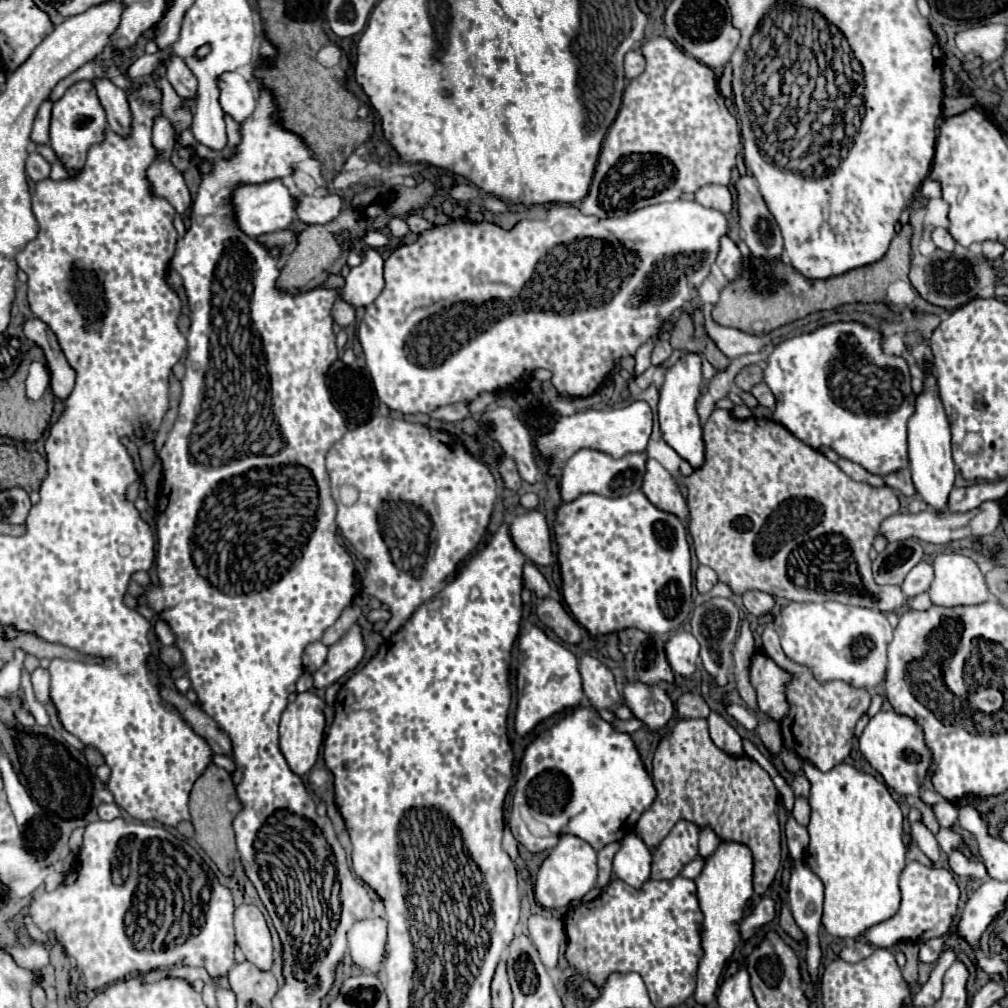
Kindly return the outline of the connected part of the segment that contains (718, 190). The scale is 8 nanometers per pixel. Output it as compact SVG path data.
M704 185L696 191L694 199L700 205L704 205L708 209L716 209L720 213L730 213L730 209L732 209L730 189L722 187L722 185Z

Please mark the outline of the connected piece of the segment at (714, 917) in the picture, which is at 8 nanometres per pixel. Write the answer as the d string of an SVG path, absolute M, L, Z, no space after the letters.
M720 843L718 851L714 851L710 859L706 859L702 873L698 879L694 879L694 883L698 887L698 901L704 913L704 925L702 925L704 957L698 967L694 999L698 1005L710 1005L716 997L716 989L720 985L720 977L726 969L726 963L732 959L734 949L740 941L738 921L742 921L746 913L746 899L754 895L750 849L742 847L742 843Z

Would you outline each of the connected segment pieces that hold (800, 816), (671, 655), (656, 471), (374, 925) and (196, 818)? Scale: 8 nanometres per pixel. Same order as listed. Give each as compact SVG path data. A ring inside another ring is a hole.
M795 799L792 815L798 821L798 825L808 825L808 821L810 821L810 805L808 805L808 801L806 799Z
M678 633L666 643L666 655L670 659L670 665L674 673L682 677L690 677L696 671L696 661L698 661L698 651L700 645L694 639L692 633Z
M648 459L642 491L650 499L650 503L656 505L658 509L680 517L682 521L688 521L686 499L682 497L672 475L654 459Z
M370 917L354 923L348 935L348 949L356 967L380 973L384 961L386 945L386 921L380 917Z
M210 763L204 773L196 779L192 791L190 791L190 819L192 825L196 829L196 843L206 851L206 855L218 865L218 869L224 875L232 875L234 871L234 863L232 857L236 853L236 841L234 841L234 829L232 829L232 819L234 815L242 809L236 791L234 791L234 783L228 771L224 771L222 767Z

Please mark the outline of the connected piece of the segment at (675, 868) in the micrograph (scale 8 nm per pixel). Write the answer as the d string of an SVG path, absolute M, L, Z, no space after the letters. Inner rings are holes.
M678 821L664 841L654 849L652 879L674 879L686 863L698 855L698 827L688 821Z

